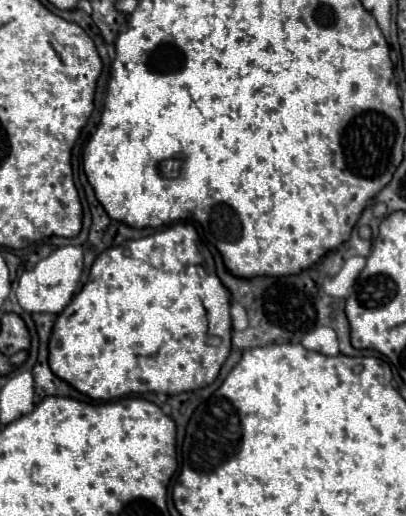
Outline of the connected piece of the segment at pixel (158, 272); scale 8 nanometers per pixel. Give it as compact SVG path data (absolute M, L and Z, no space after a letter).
M177 223L171 225L165 231L159 231L155 235L149 237L141 237L141 239L131 239L125 245L117 245L111 247L107 251L103 251L89 273L87 283L83 285L83 289L73 297L73 301L65 307L63 313L59 313L55 327L53 327L53 335L49 341L49 365L51 371L71 383L77 391L89 395L95 401L113 401L119 399L123 395L131 395L131 393L167 393L167 395L177 395L189 389L201 389L205 385L211 385L219 371L221 365L225 363L225 359L231 353L231 315L229 315L229 307L231 307L231 295L227 293L227 287L221 283L221 279L217 277L215 271L215 261L211 251L199 241L197 229L189 223Z

